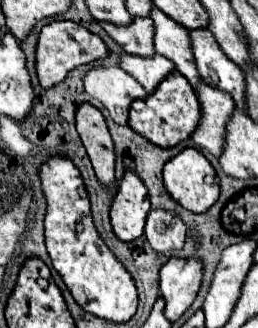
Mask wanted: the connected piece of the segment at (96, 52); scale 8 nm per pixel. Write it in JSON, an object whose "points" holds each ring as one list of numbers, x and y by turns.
{"points":[[72,21,48,23,42,27,42,33,38,39,38,49,36,49,36,71,38,71,40,85,44,89,50,89,50,87,62,83,72,69,94,63,98,59,106,59,108,55,110,55,110,51,104,45,104,41,98,35,84,29,82,25,76,25]]}

